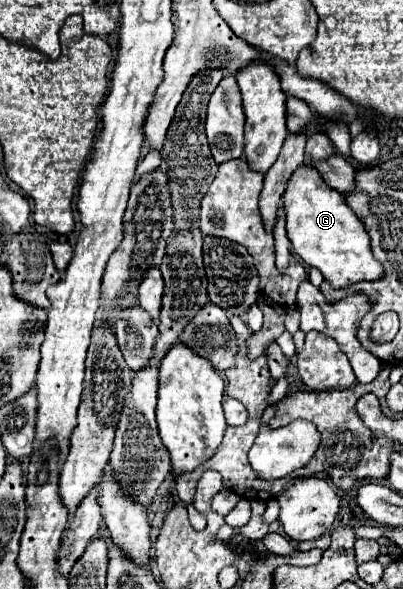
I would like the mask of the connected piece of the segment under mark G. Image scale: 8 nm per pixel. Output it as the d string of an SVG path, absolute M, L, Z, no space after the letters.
M301 165L291 179L287 181L287 191L283 195L285 203L285 213L287 213L287 237L293 245L293 251L309 265L321 271L321 275L335 287L335 289L345 289L351 287L359 281L375 281L385 275L383 265L373 257L371 245L369 245L369 235L365 231L365 225L357 219L357 215L347 207L345 199L341 193L333 191L321 175L313 167Z

